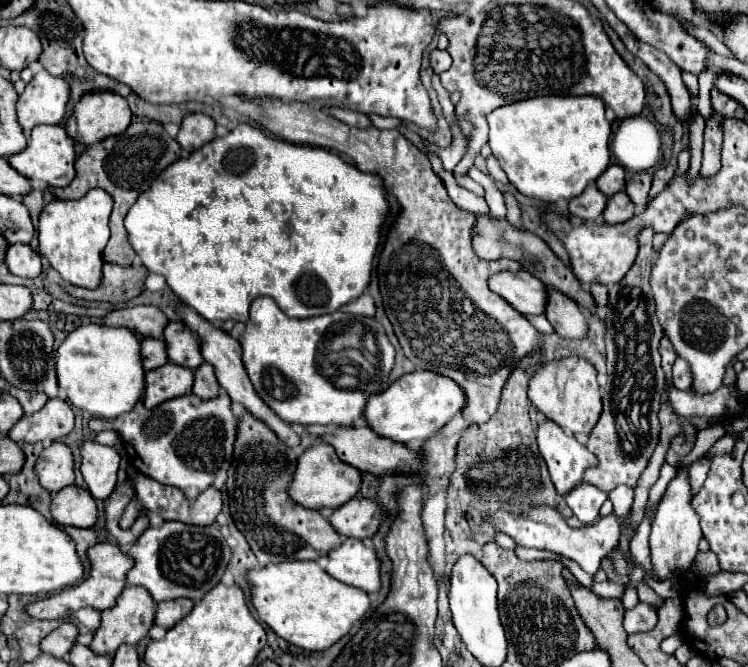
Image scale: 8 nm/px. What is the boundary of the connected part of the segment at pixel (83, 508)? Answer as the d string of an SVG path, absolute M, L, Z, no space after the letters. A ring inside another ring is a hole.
M69 485L61 489L51 501L51 515L59 525L93 527L99 519L95 499L87 489Z

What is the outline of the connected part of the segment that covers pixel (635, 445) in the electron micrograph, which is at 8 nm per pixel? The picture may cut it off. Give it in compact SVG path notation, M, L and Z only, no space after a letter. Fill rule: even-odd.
M643 229L639 235L639 255L629 269L629 273L609 289L609 313L605 315L605 343L607 343L607 385L603 389L603 413L597 425L591 431L591 437L587 441L587 449L597 455L599 465L585 471L583 481L595 485L597 489L611 493L617 485L625 483L629 487L637 485L637 479L645 471L649 457L659 441L659 407L661 397L665 393L665 373L661 369L661 357L659 357L659 341L661 341L661 327L655 317L655 305L651 299L651 287L649 287L649 273L651 273L651 259L653 259L653 247L651 237L653 229Z

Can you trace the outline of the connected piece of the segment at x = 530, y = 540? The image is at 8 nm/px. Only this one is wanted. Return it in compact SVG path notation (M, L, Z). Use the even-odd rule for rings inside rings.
M541 505L537 509L531 509L529 513L521 513L517 517L513 513L507 513L507 511L497 511L493 515L487 515L487 519L499 531L511 535L519 545L559 553L559 555L579 563L581 569L587 571L589 575L597 573L597 569L601 567L601 559L607 557L609 551L613 551L619 545L619 535L621 535L621 525L619 525L619 519L615 513L601 517L597 523L581 527L581 529L571 529L565 523L565 519L561 517L561 513L557 513L555 509L551 509L547 505Z

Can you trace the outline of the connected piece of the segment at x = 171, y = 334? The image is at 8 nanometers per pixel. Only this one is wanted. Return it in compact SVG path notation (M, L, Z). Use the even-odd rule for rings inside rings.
M171 321L165 327L163 339L167 343L169 361L173 361L177 365L183 365L183 367L189 367L193 371L203 363L201 341L199 341L197 333L191 331L185 323Z

